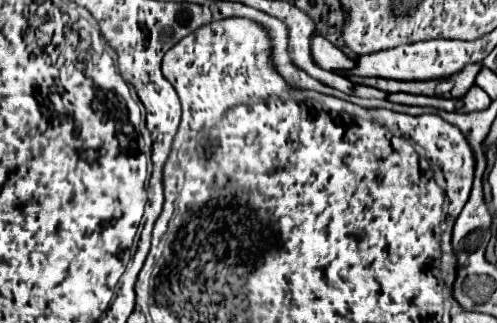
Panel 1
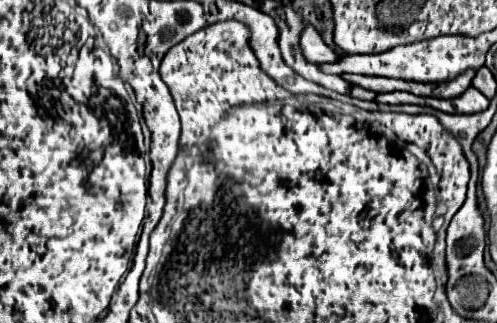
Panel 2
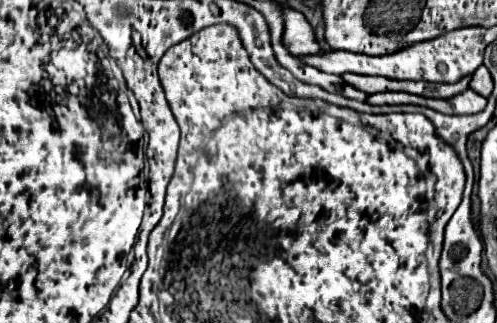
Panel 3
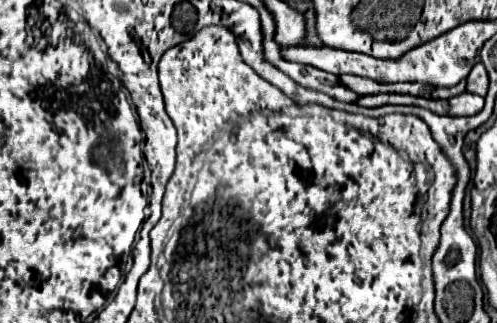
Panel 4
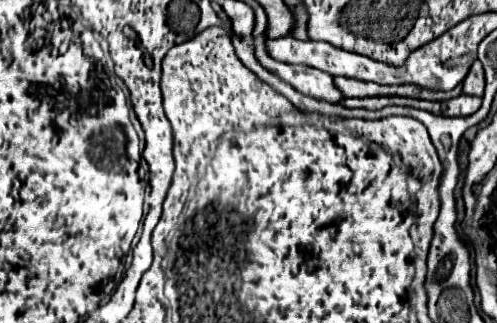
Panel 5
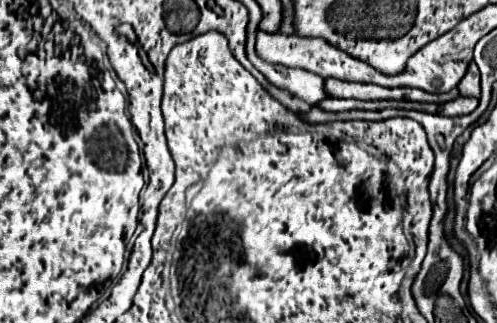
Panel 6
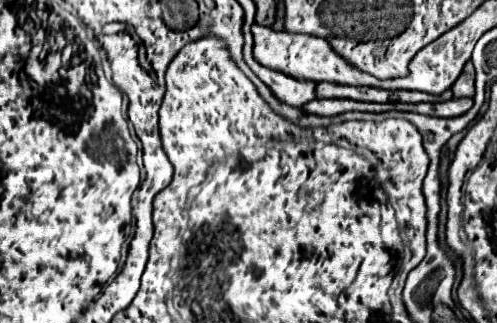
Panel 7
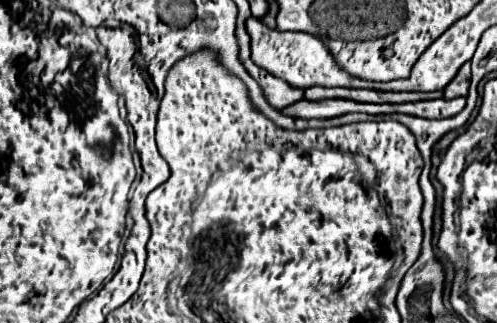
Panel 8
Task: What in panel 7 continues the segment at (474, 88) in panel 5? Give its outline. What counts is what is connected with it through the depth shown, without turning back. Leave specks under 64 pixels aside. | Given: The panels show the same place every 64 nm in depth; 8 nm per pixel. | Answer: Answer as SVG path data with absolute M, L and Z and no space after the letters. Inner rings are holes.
M468 62L464 66L464 72L458 76L456 84L450 90L452 90L454 98L462 98L462 96L472 98L474 96L474 68L472 68L472 62Z

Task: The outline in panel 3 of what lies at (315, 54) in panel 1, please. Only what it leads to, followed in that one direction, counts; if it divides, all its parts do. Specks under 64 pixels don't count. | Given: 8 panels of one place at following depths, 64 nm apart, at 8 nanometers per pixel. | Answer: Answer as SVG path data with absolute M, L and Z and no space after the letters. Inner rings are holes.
M282 6L282 20L284 20L284 34L282 34L282 44L294 52L296 56L300 54L318 54L322 52L320 46L314 40L314 32L312 26L308 24L308 20L304 20L304 16L300 16L300 12L294 12L288 6Z

